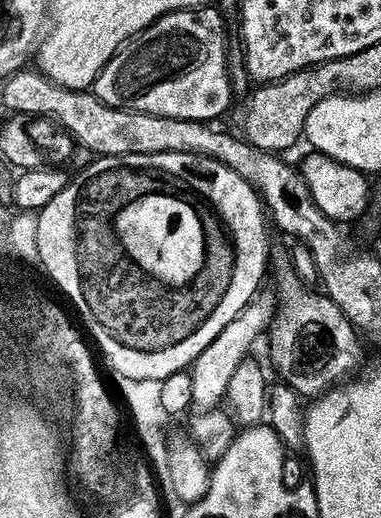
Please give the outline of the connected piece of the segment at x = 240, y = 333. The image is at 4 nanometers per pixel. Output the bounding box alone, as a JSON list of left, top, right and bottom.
[190,294,275,415]

